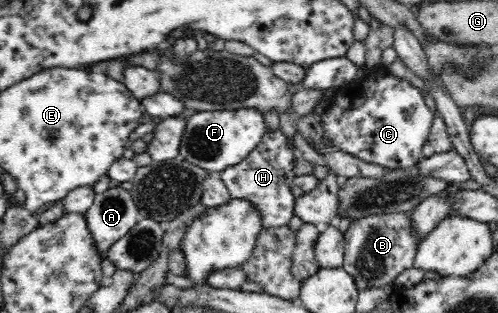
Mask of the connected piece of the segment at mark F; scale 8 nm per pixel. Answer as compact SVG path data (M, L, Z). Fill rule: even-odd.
M239 108L230 112L225 112L224 110L213 110L213 112L199 111L189 117L189 122L187 122L185 132L183 132L183 138L177 147L177 153L187 162L220 174L223 170L227 170L229 166L239 164L241 160L245 160L246 156L249 156L251 151L255 150L261 137L266 132L263 119L264 116L258 110L253 110L252 108Z

